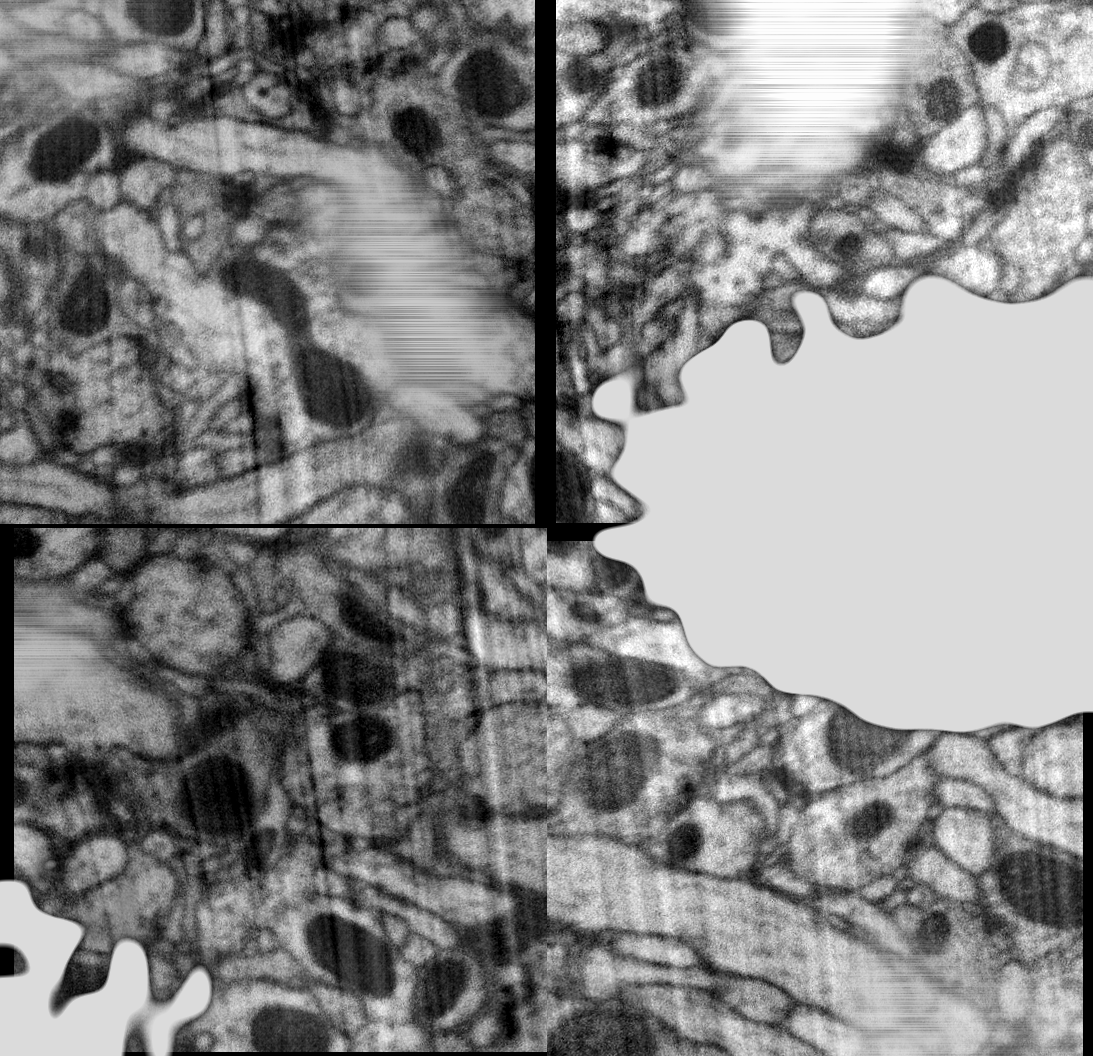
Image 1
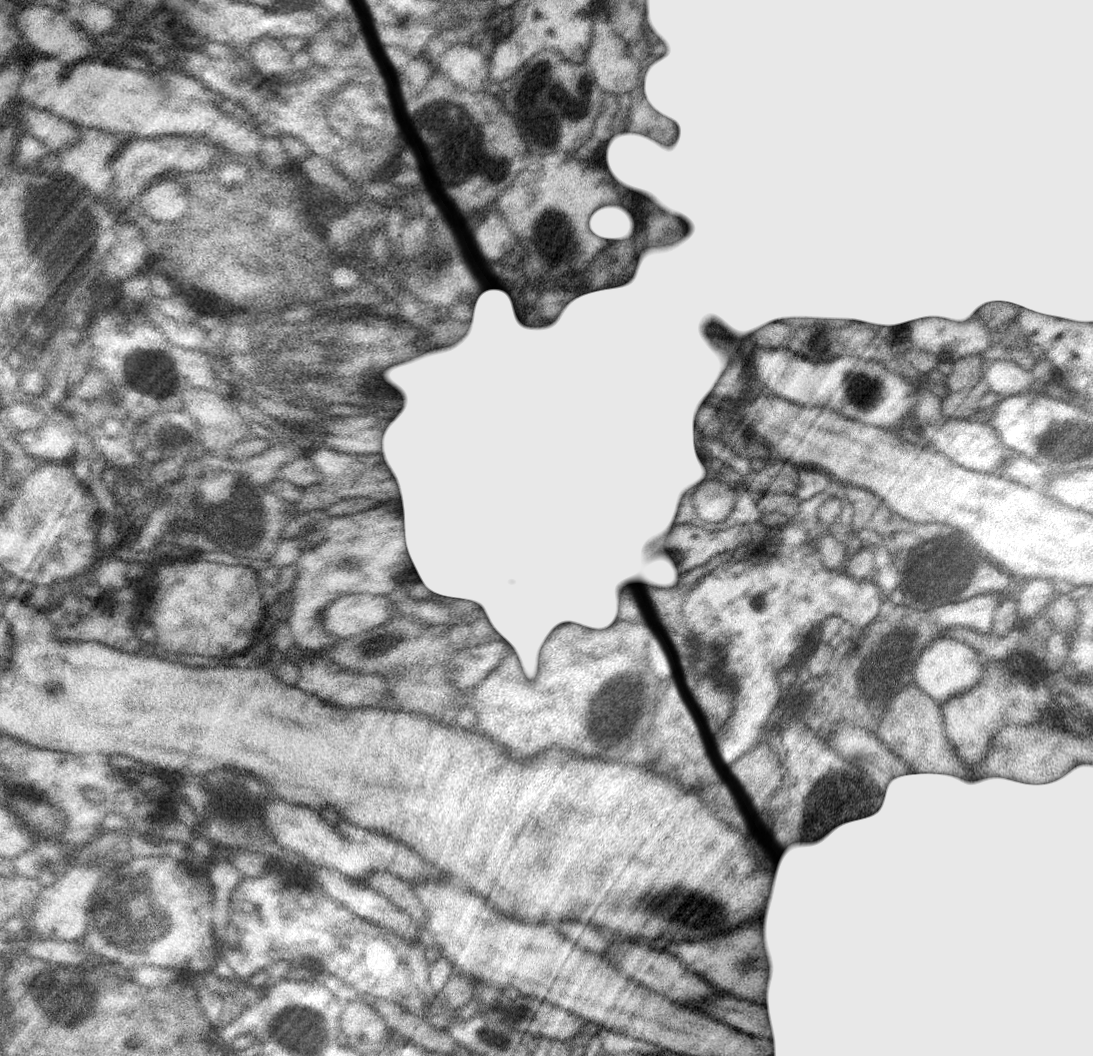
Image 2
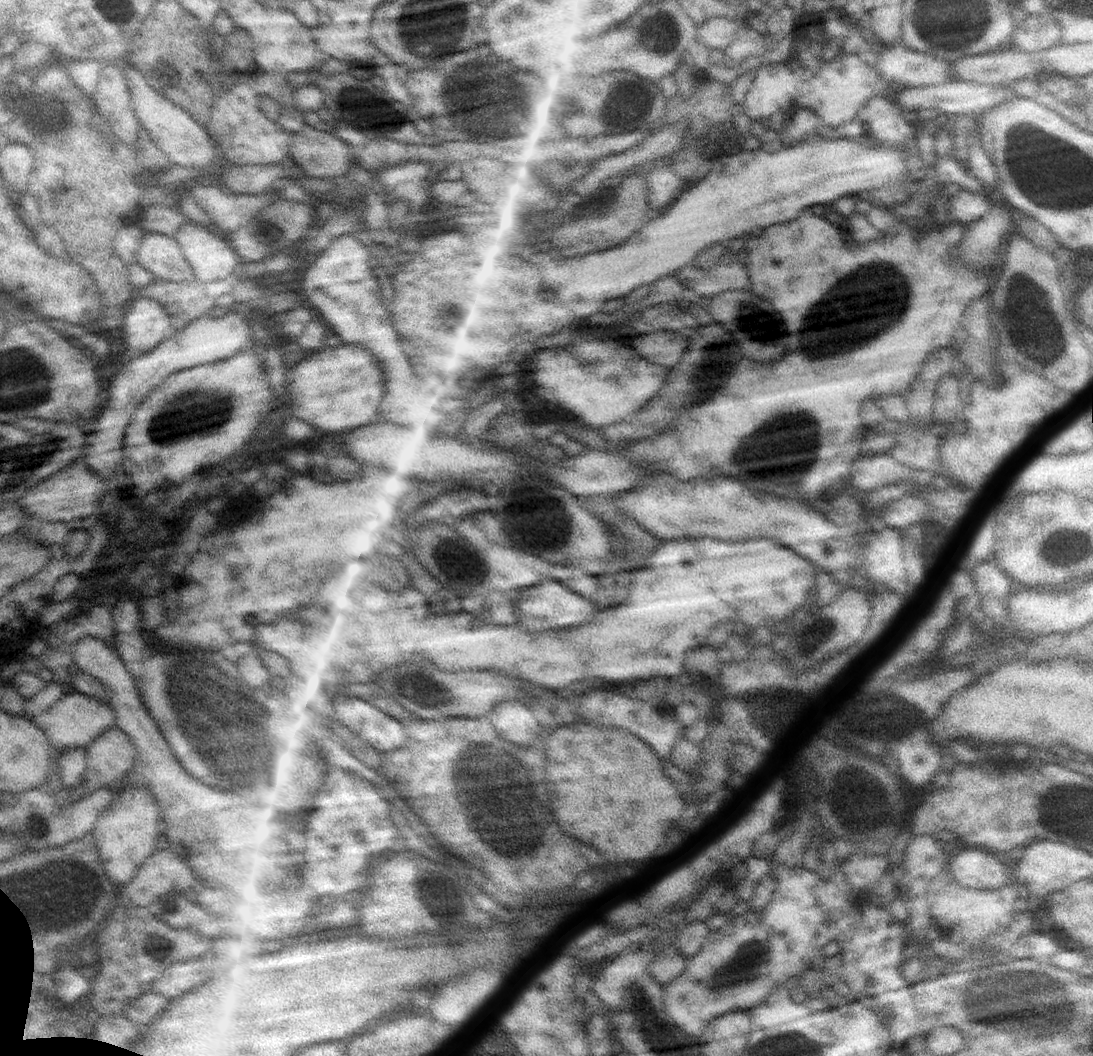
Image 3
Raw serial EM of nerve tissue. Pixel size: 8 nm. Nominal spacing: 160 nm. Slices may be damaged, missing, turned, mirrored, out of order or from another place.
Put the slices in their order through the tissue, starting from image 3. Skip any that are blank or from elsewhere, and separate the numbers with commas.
3, 1, 2

